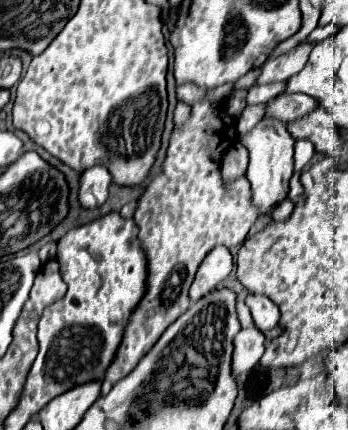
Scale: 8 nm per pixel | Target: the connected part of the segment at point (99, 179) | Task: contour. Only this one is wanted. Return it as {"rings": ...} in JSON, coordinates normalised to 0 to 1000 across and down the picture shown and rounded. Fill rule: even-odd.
{"rings":[[[290,381],[244,395],[233,405],[233,437],[227,437],[227,470],[239,484],[279,484],[307,465],[307,442],[319,433],[319,400]]]}

